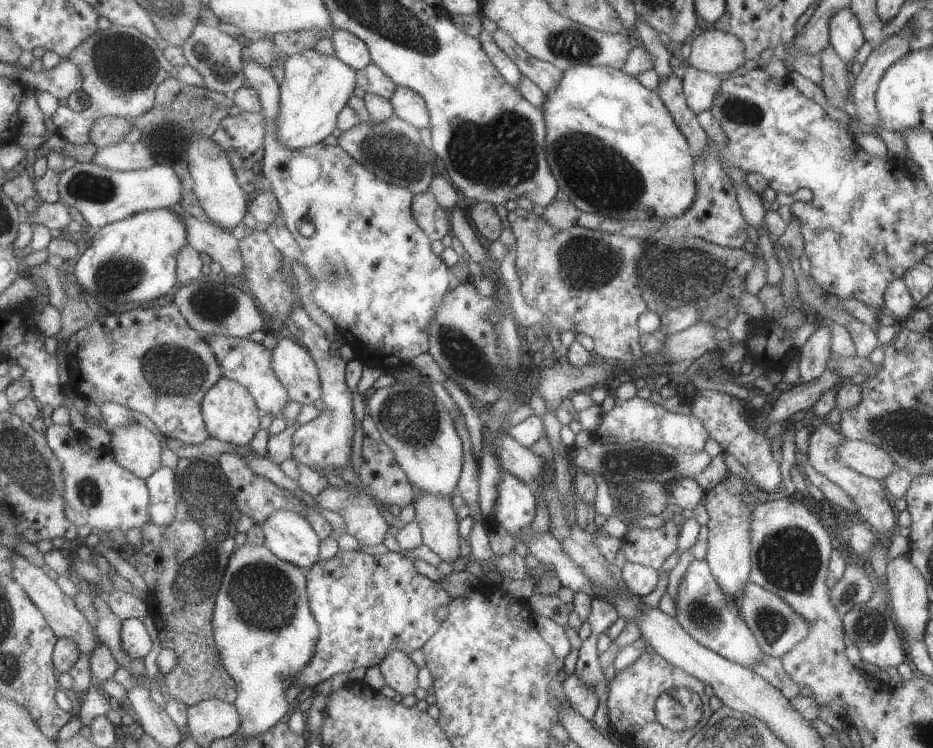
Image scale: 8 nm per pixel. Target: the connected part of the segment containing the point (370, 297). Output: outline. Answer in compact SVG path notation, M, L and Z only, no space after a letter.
M243 52L245 63L245 74L250 86L255 88L261 96L263 102L263 110L265 116L267 134L264 139L266 147L266 156L264 157L263 168L261 173L269 181L272 186L272 191L277 196L282 211L282 216L286 219L286 224L293 237L297 240L299 247L303 252L303 265L307 269L310 277L317 282L317 286L312 292L312 299L319 308L321 308L327 315L330 315L335 322L335 326L341 328L341 332L350 338L348 344L353 349L355 358L363 365L377 366L382 368L386 373L391 369L403 369L408 364L411 364L415 358L423 353L429 353L431 336L429 336L429 326L437 312L441 309L445 296L450 292L449 284L454 279L451 268L445 263L441 256L437 256L431 248L432 240L429 236L418 226L413 211L413 202L415 194L404 187L393 185L381 181L372 171L369 171L363 164L356 161L351 154L348 154L340 145L327 146L323 142L306 147L305 149L291 149L284 145L278 138L278 119L279 110L281 110L281 84L277 84L273 72L269 66L257 64L249 52Z

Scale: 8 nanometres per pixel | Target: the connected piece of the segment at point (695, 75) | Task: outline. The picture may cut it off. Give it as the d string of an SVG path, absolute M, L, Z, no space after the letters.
M688 66L682 82L682 94L685 103L695 115L710 110L713 98L723 81L724 75L717 76L712 73L694 70Z

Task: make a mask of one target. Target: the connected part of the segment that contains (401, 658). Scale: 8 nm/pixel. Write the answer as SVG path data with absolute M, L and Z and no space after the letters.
M399 650L389 654L389 657L381 662L381 666L386 685L396 691L397 697L414 695L417 692L417 674L420 667L405 652Z

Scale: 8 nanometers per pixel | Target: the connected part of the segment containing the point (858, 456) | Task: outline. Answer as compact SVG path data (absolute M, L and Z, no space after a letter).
M845 439L836 456L845 467L871 479L881 480L899 469L881 448L856 439Z

